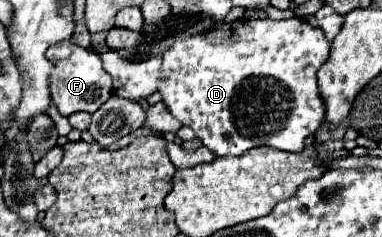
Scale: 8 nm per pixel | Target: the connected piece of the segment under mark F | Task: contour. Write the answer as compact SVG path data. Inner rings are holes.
M73 46L67 58L55 60L55 70L51 72L51 98L63 116L69 116L71 112L79 110L95 112L103 102L109 100L111 94L113 94L111 76L103 70L101 56L97 52Z

